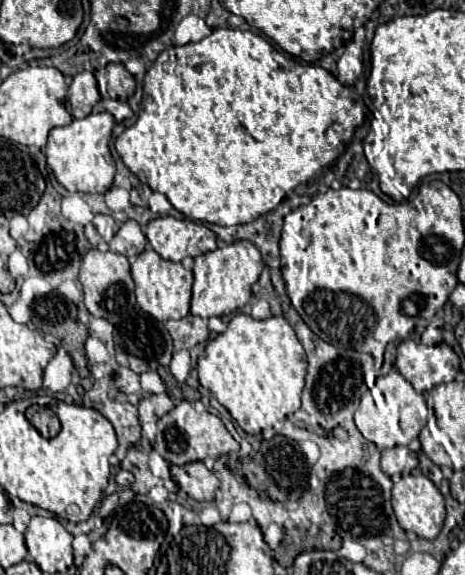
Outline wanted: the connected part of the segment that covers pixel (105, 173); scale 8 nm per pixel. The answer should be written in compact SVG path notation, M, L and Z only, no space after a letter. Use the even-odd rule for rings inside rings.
M91 113L83 119L73 119L65 127L55 127L49 131L49 141L45 145L47 165L51 167L55 179L69 193L105 193L113 185L115 161L109 151L111 131L115 119L111 113Z

